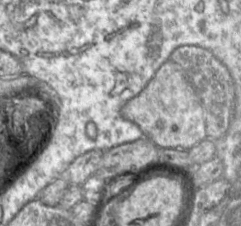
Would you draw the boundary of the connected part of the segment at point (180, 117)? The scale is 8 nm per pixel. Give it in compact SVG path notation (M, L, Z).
M167 60L146 87L121 109L123 118L134 122L144 137L159 148L190 150L207 138L202 104L180 65Z

